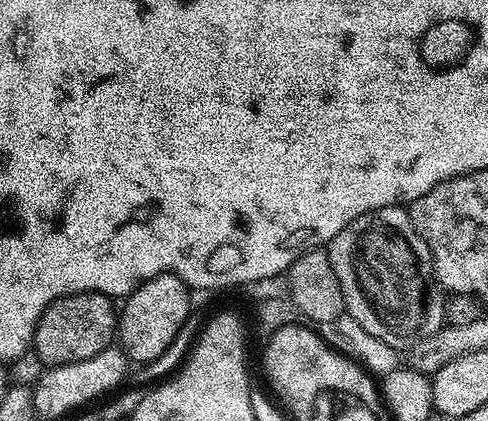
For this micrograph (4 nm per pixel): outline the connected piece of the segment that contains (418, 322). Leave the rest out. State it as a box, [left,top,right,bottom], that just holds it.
[326,207,444,350]

